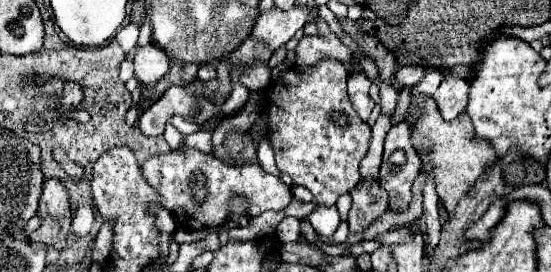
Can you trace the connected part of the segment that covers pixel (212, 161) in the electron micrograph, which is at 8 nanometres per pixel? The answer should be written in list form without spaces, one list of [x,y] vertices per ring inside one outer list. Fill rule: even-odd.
[[[177,149],[167,155],[151,157],[141,169],[147,183],[155,189],[159,203],[175,215],[181,227],[191,231],[221,227],[227,221],[227,199],[231,195],[241,195],[249,201],[252,217],[269,210],[281,211],[293,199],[289,187],[279,177],[267,175],[261,165],[227,165],[211,153],[205,155],[195,149]]]

